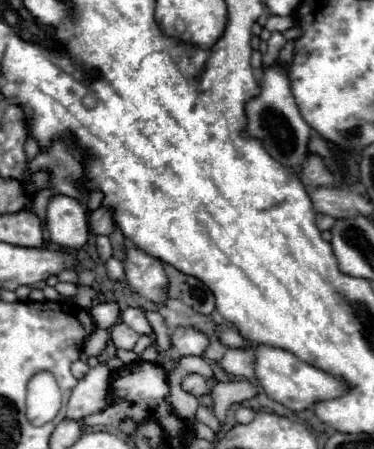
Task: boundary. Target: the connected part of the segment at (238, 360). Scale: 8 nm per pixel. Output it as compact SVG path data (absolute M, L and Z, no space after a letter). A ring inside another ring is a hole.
M226 350L226 354L220 360L220 366L224 368L224 372L232 374L232 376L240 376L246 380L254 378L254 356L250 350Z

